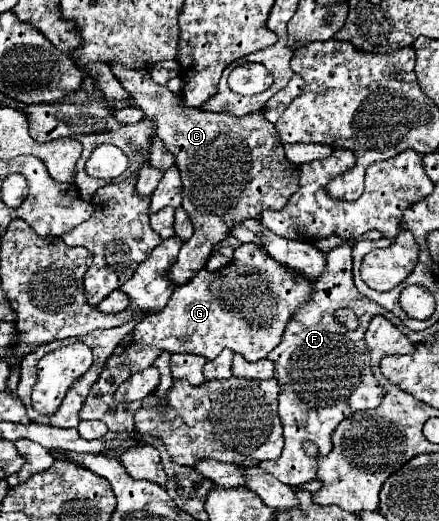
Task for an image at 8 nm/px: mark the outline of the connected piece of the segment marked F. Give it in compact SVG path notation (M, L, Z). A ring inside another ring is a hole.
M342 244L326 254L326 268L320 278L312 282L312 298L292 314L288 330L280 346L276 346L268 360L274 364L274 378L280 384L278 394L278 416L284 426L284 450L280 458L272 462L260 462L260 468L276 476L282 484L292 488L316 478L316 458L300 450L302 442L312 442L318 446L318 454L326 456L332 450L332 432L348 416L358 410L376 408L384 398L384 388L376 382L364 344L364 334L372 316L388 316L396 320L394 314L364 298L352 278L352 254L350 244ZM342 308L352 308L360 320L358 330L346 330L334 320L334 312Z

